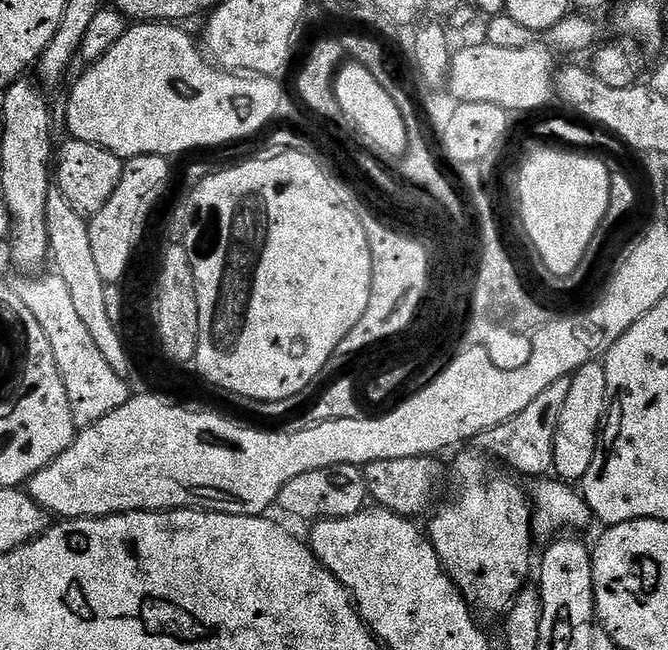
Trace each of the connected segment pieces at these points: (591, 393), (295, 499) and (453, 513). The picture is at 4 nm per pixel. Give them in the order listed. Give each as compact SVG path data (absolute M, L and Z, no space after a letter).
M592 360L572 373L570 394L566 394L566 402L558 418L558 430L554 434L552 467L559 479L565 482L583 481L586 470L590 470L590 462L594 462L609 403L606 370L600 360Z
M339 464L333 468L310 470L306 474L298 474L298 478L282 486L276 504L288 516L297 516L300 520L315 522L334 518L350 518L364 511L369 500L364 468L359 464Z
M468 450L455 453L456 461L452 464L452 500L446 501L440 509L435 509L436 517L426 532L440 556L440 563L446 566L469 605L477 613L489 612L490 615L499 617L512 607L518 594L529 583L528 575L531 572L533 575L534 572L532 505L526 488L519 484L521 481L507 467L501 466L483 451L464 451Z

